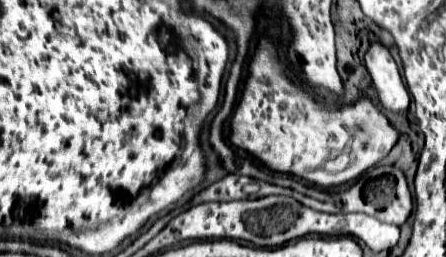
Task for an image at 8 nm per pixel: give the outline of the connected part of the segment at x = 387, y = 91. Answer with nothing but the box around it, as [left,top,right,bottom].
[366,43,410,113]

